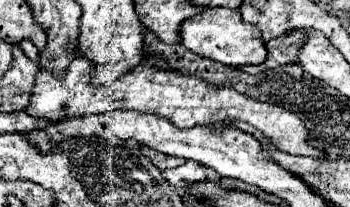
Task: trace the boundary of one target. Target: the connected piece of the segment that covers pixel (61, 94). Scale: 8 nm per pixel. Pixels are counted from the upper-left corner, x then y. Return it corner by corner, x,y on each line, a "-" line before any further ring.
80,56
70,62
64,78
56,78
52,76
52,72
40,70
26,112
30,116
46,120
62,120
70,116
104,114
110,110
136,110
168,118
178,128
192,128
198,124
216,124
216,122
232,124
234,120
242,120
254,126
256,130
264,132
264,136
272,140
272,144
278,150
286,154
324,158
322,152
318,152
308,144
308,130
304,128
302,120
296,114
288,112
286,108
278,108
274,104
256,102
248,96
234,92
232,88
212,88
204,80
198,80
194,76
182,76
178,72
162,70
146,62
142,62
130,74
124,74
110,86
92,86
90,74
92,74
92,64
88,60
82,60

